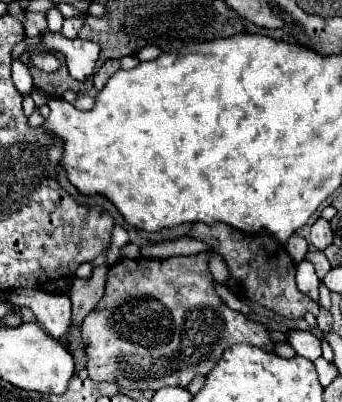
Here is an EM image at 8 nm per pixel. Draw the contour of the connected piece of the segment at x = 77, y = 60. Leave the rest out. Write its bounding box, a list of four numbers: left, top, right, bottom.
[44,33,98,81]

